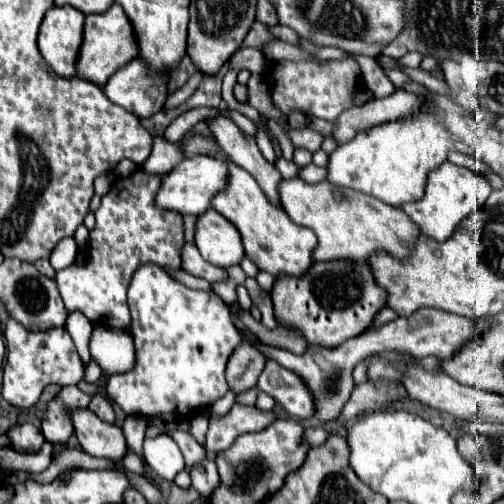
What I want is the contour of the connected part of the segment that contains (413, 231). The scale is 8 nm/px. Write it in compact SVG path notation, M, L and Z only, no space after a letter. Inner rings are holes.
M282 179L278 183L278 193L280 193L280 205L288 213L288 217L304 227L310 227L316 237L318 245L312 251L314 261L332 261L332 259L356 259L356 261L366 261L370 255L378 249L386 249L388 253L394 253L394 257L408 257L410 249L414 249L414 237L418 237L418 227L398 209L392 205L386 205L378 201L376 197L366 197L364 193L356 193L352 189L344 189L340 199L334 197L336 187L330 185L328 181L320 183L306 183L302 179Z

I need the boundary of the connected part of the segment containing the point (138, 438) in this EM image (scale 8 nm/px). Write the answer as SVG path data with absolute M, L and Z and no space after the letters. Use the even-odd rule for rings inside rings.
M128 415L121 429L128 447L143 459L143 442L147 430L147 420L139 415Z

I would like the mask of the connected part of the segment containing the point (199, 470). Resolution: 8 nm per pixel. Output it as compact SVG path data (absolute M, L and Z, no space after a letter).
M200 461L190 469L190 477L192 477L192 487L202 495L208 497L216 487L218 487L218 471L216 471L216 463L214 461Z

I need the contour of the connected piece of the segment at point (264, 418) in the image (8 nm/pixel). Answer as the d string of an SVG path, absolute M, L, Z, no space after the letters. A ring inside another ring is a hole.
M234 405L228 415L220 419L210 419L208 435L206 435L206 449L220 453L226 451L236 437L252 431L262 431L274 421L272 413L262 413L252 407Z

